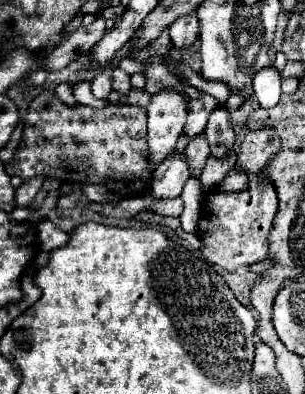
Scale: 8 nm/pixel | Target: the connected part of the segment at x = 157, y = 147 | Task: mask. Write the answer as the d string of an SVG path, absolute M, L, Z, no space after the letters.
M162 90L148 104L148 164L156 170L168 154L174 152L176 140L186 124L186 98L174 90Z

